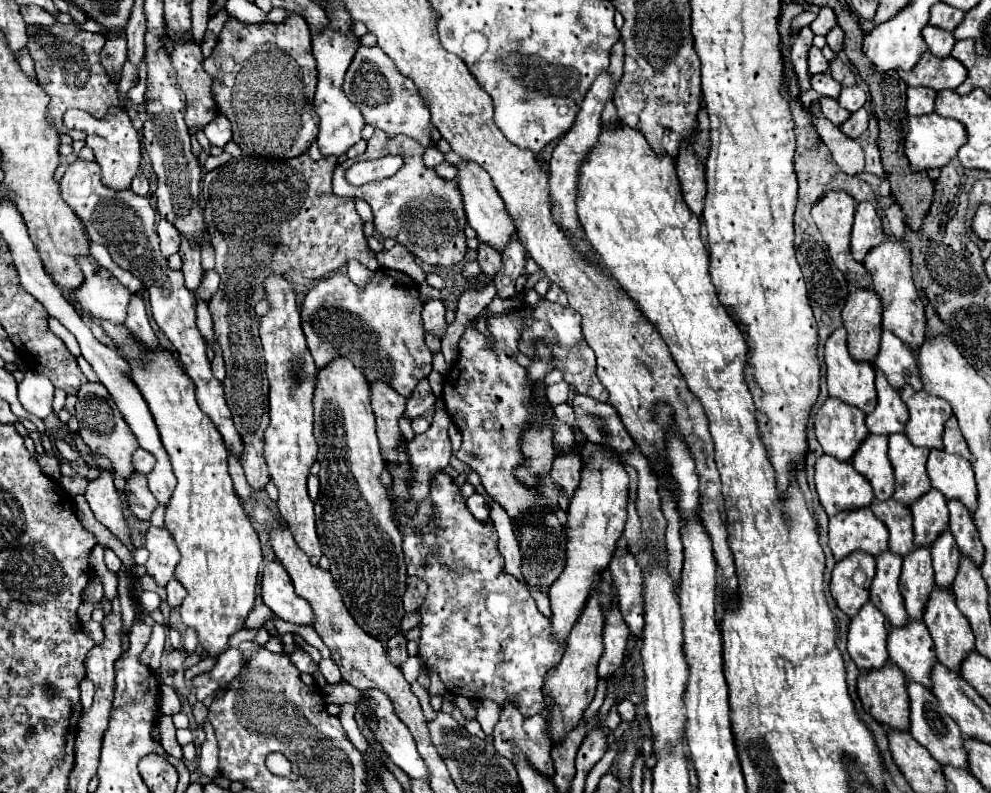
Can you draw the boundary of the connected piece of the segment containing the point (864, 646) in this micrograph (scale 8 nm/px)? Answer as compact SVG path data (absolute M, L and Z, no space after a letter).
M867 601L855 619L851 619L847 633L847 651L859 669L879 669L885 665L885 617L883 613Z

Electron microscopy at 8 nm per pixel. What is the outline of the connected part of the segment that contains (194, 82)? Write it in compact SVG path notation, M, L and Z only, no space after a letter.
M173 39L171 49L171 63L179 77L179 87L187 95L187 109L185 109L185 123L189 129L203 129L211 123L219 109L215 107L215 99L211 95L211 77L203 69L203 53L201 47L189 39Z

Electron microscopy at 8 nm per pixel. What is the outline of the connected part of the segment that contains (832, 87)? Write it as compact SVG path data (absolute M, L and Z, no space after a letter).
M821 73L821 75L811 75L811 85L819 95L837 99L841 85L831 77L831 73Z

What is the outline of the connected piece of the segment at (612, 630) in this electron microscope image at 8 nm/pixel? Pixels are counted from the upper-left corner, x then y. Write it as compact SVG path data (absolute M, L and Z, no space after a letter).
M619 609L609 611L607 617L605 617L605 621L607 621L605 631L603 631L605 653L599 659L597 671L601 673L601 679L609 681L609 679L613 679L615 671L623 665L629 631L627 631L627 623L623 623L623 617L619 615Z

